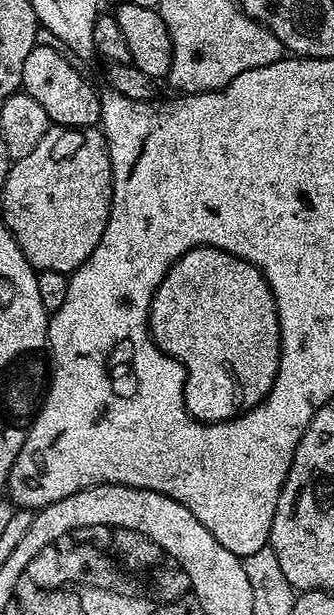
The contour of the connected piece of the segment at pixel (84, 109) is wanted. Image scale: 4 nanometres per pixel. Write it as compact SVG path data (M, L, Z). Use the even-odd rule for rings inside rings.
M35 44L32 52L28 52L28 57L24 60L21 89L28 96L32 96L32 100L36 100L36 104L40 104L44 112L48 112L53 125L93 127L102 117L99 91L97 89L94 91L86 83L85 76L77 70L79 67L61 49L53 45L50 45L51 47L42 45Z

